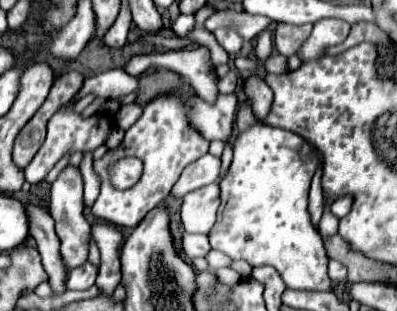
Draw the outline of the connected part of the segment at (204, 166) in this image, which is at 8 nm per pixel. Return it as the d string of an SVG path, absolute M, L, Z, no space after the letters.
M206 153L198 161L190 163L182 171L182 175L174 183L170 195L174 199L182 199L186 193L190 193L190 191L194 191L198 187L204 187L208 183L214 183L218 179L218 173L220 173L220 159L210 155L210 153Z

